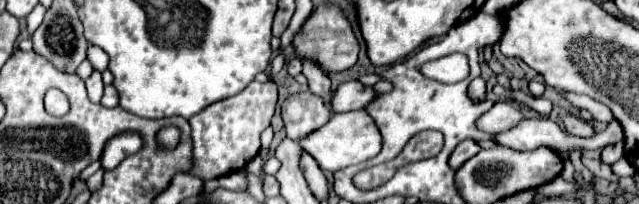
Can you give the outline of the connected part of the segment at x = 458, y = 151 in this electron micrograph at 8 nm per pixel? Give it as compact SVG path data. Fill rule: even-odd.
M464 140L464 142L460 142L454 150L452 150L452 154L450 154L450 158L448 158L448 164L454 168L454 170L458 170L468 158L472 158L472 154L476 154L476 152L480 152L480 146L474 142L474 140Z

